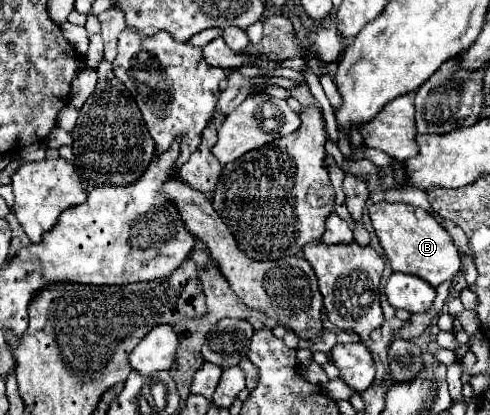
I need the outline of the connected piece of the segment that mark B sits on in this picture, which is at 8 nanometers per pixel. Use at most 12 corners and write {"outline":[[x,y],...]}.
{"outline":[[375,203],[394,272],[431,287],[459,273],[451,235],[425,209]]}

